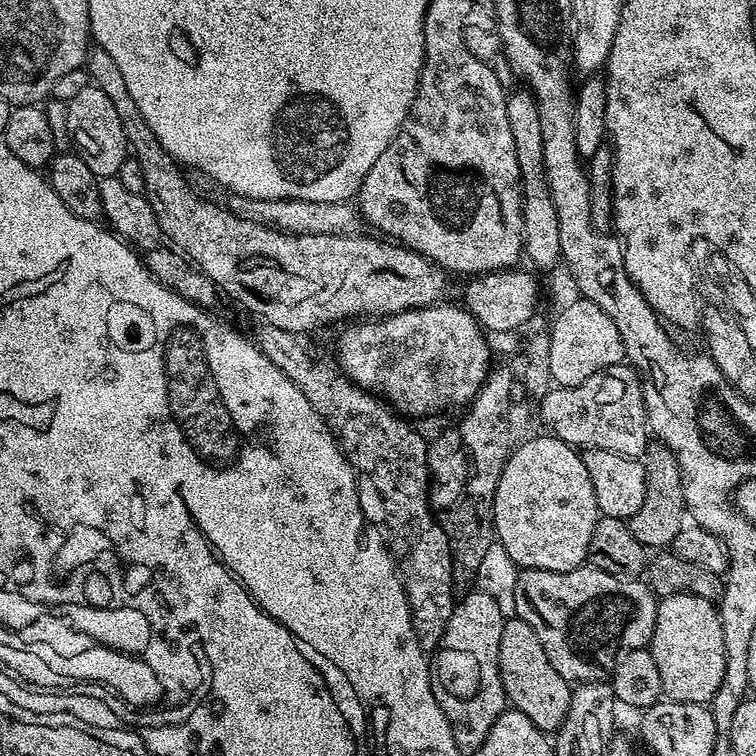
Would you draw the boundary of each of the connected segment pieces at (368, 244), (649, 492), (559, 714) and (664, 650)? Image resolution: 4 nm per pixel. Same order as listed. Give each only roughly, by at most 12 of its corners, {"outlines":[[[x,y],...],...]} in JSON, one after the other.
{"outlines":[[[114,102],[161,233],[278,330],[426,308],[449,273],[399,242],[283,232],[203,200]],[[663,442],[642,457],[646,498],[626,521],[645,549],[686,527],[678,458]],[[505,619],[498,666],[507,703],[559,732],[573,685],[525,620]],[[656,605],[650,651],[667,699],[711,705],[726,674],[719,607]]]}

